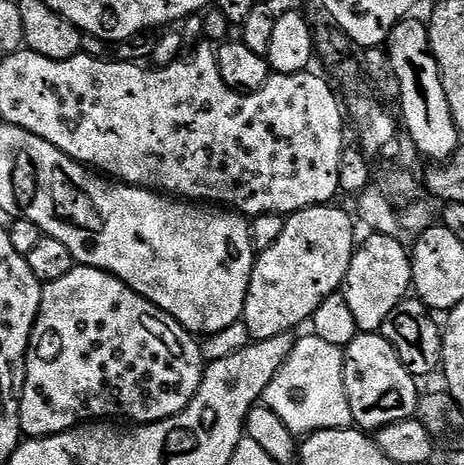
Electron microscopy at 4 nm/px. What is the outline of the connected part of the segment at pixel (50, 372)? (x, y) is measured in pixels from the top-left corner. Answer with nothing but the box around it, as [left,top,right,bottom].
[20,264,206,439]

